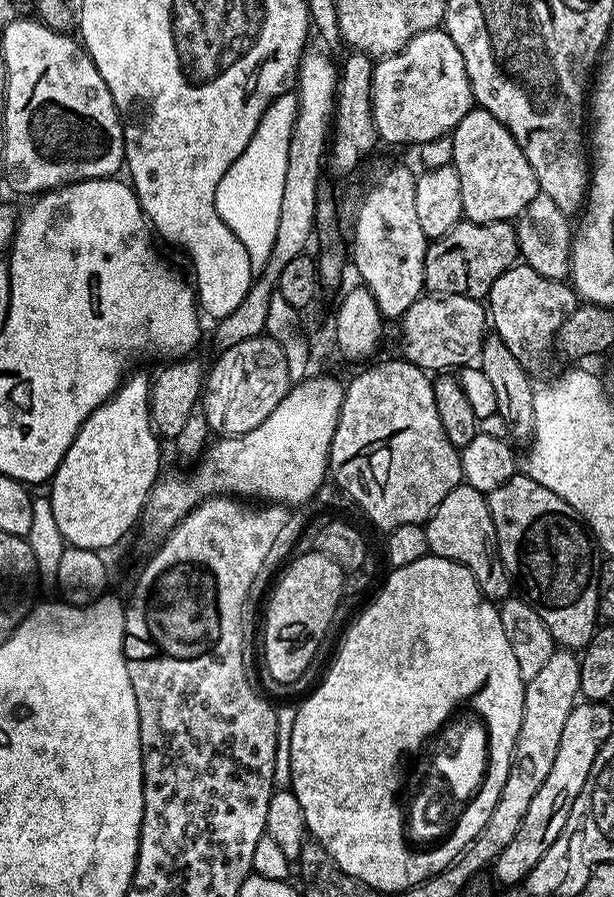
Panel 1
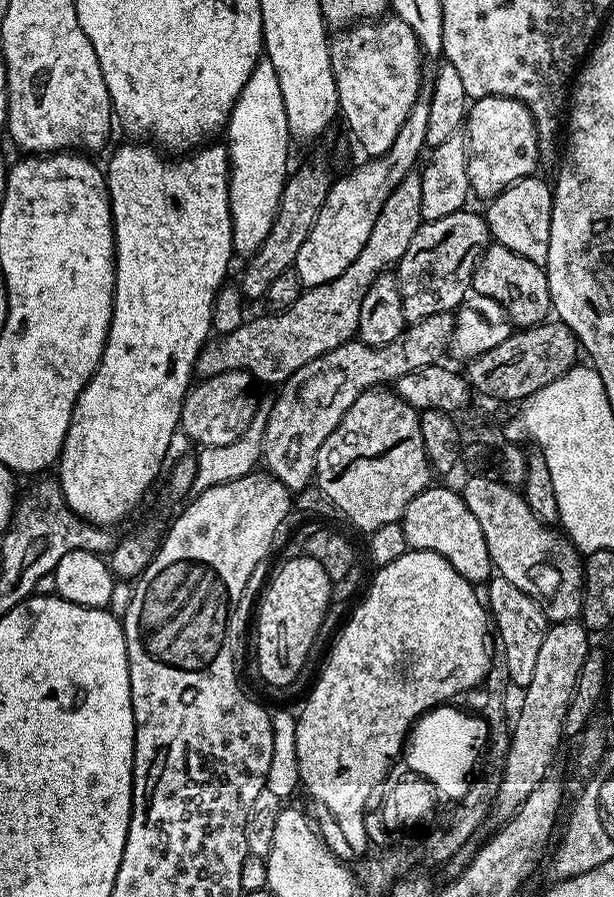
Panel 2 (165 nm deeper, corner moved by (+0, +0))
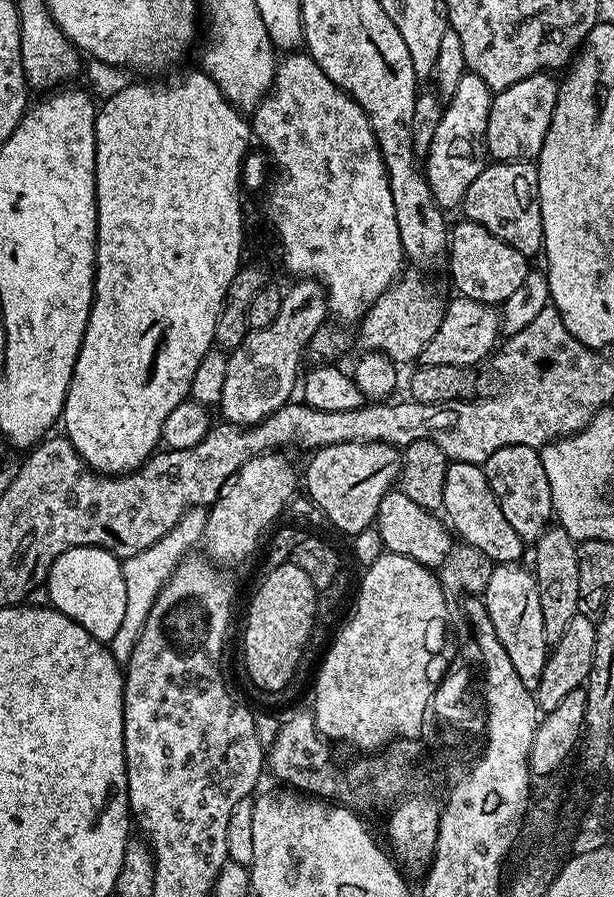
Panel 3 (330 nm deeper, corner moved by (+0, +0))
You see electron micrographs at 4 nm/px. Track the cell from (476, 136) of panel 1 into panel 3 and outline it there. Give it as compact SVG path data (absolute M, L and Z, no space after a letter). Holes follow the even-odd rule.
M535 72L514 86L499 89L488 108L486 134L482 141L487 155L496 162L532 162L539 157L542 142L546 142L546 130L556 105L557 77L548 72Z

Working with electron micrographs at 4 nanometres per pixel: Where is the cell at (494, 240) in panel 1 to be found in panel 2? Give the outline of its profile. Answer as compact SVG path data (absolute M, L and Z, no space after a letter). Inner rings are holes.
M461 210L454 214L446 214L446 218L438 218L421 224L418 234L406 246L406 254L398 265L398 283L404 319L408 322L423 320L435 312L452 312L464 303L472 287L472 275L484 249L490 243L488 222L483 215L476 212Z

